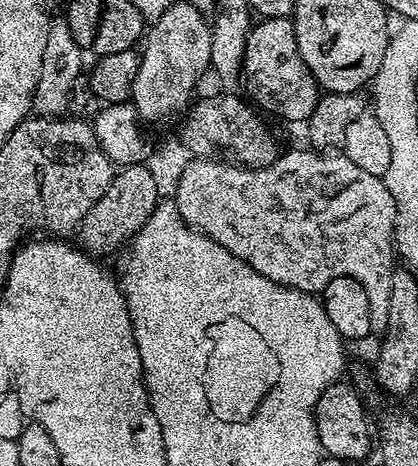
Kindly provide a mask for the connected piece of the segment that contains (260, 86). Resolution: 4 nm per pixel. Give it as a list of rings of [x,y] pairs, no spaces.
[[[265,17],[253,24],[246,39],[242,81],[245,88],[248,87],[247,96],[265,114],[273,113],[288,121],[307,122],[322,96],[322,90],[316,84],[310,67],[306,67],[298,51],[298,39],[294,35],[291,17]]]

